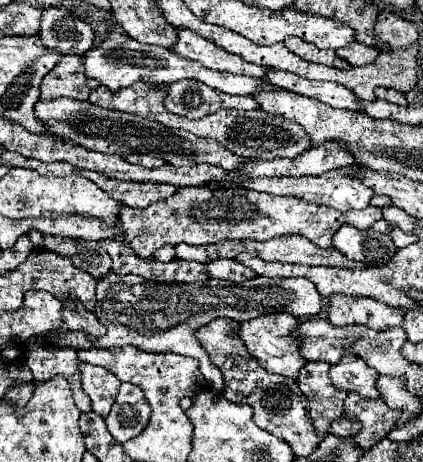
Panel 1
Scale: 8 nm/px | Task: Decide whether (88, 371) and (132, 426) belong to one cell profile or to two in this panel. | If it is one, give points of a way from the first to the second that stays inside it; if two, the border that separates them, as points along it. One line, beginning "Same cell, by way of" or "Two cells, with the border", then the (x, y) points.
Two cells, with the border (105, 419), (110, 414), (111, 408), (113, 407), (115, 400), (117, 399), (117, 394), (119, 393), (119, 388), (121, 387), (122, 383)

